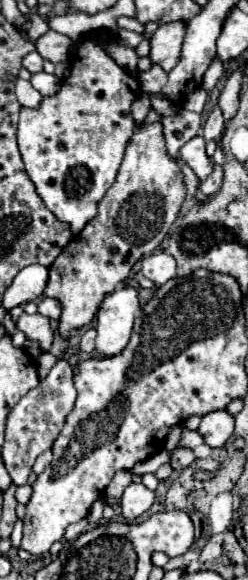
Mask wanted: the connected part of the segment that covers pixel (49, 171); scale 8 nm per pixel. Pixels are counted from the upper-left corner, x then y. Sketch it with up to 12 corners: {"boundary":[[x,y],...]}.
{"boundary":[[82,39],[18,147],[78,235],[136,127],[138,79]]}

